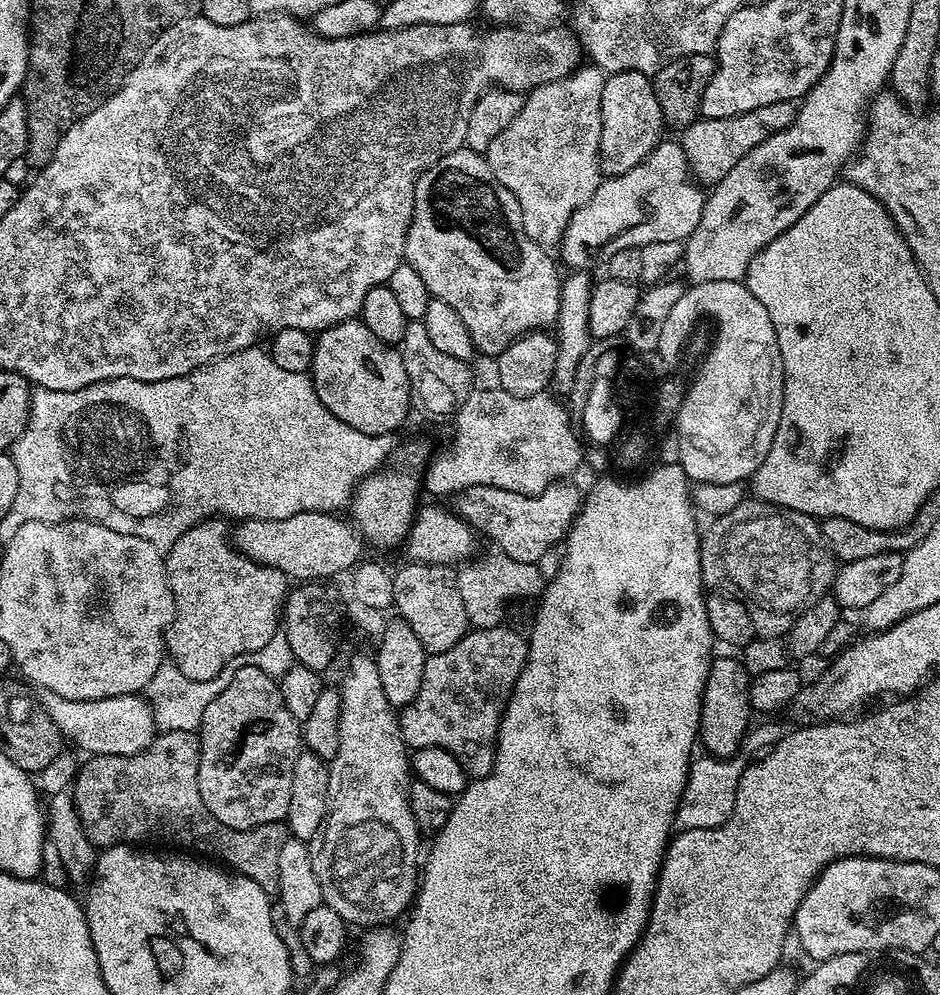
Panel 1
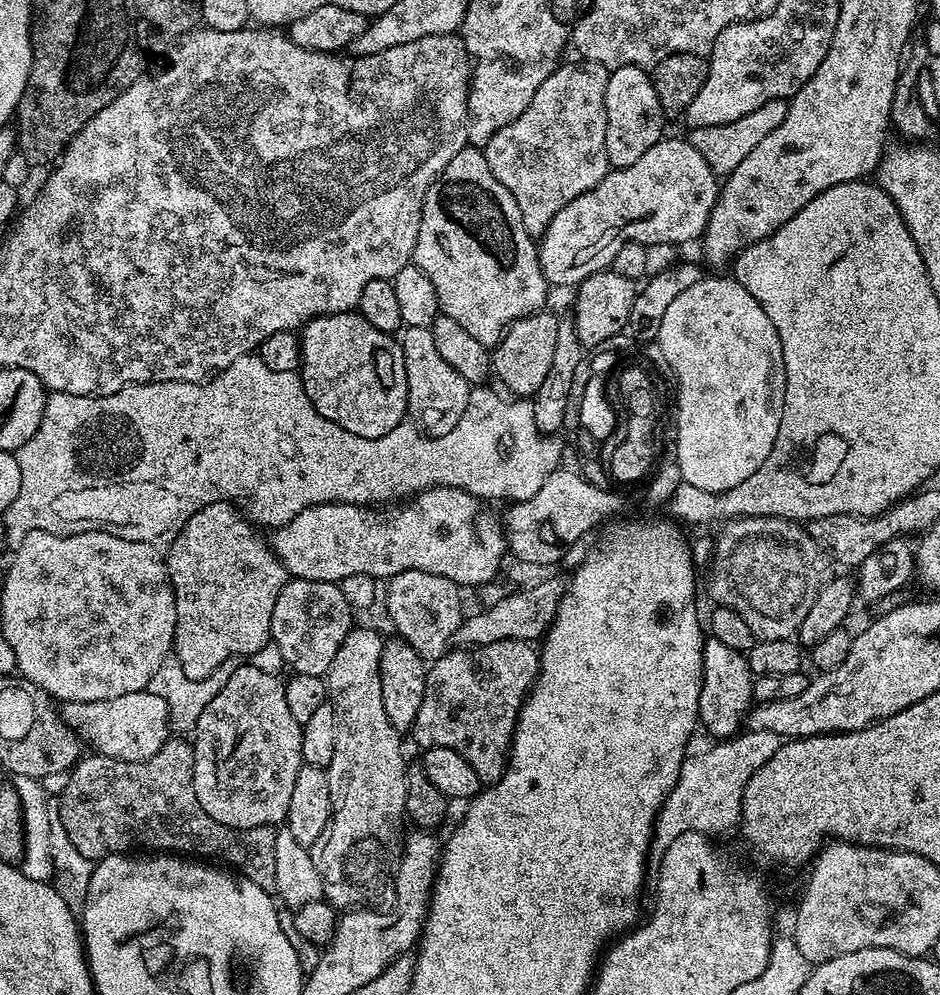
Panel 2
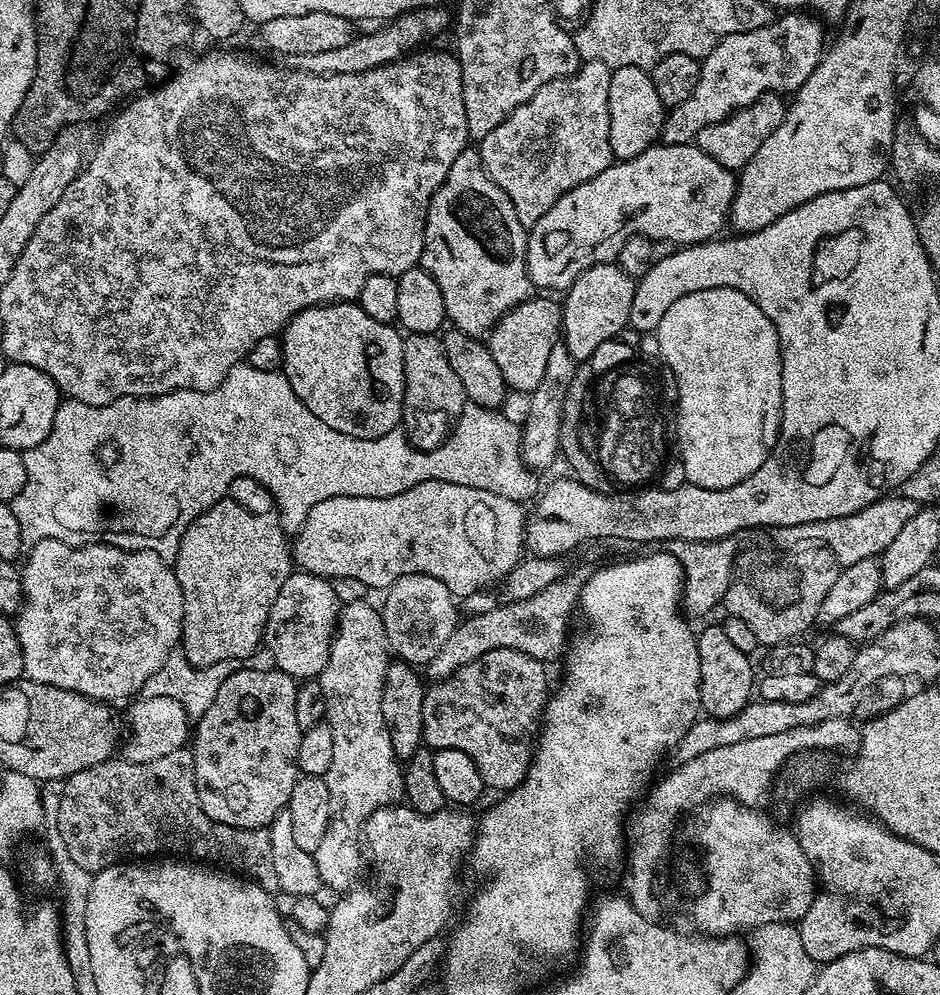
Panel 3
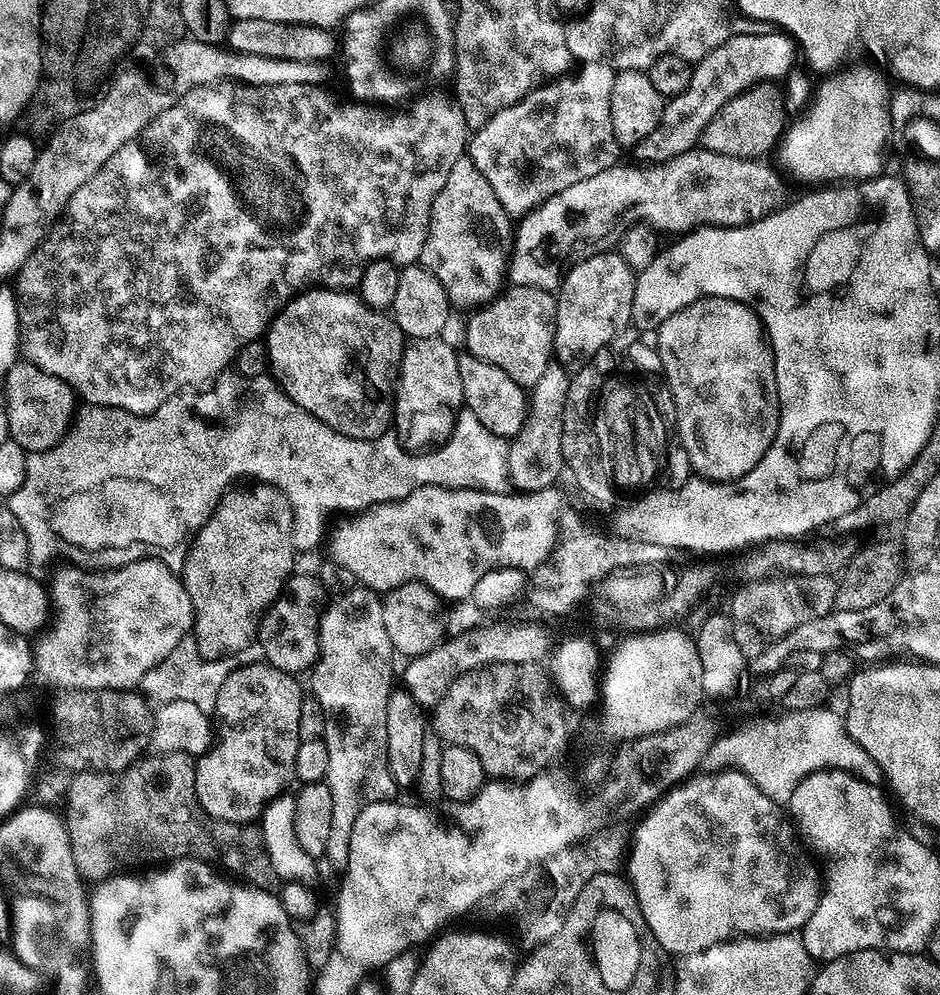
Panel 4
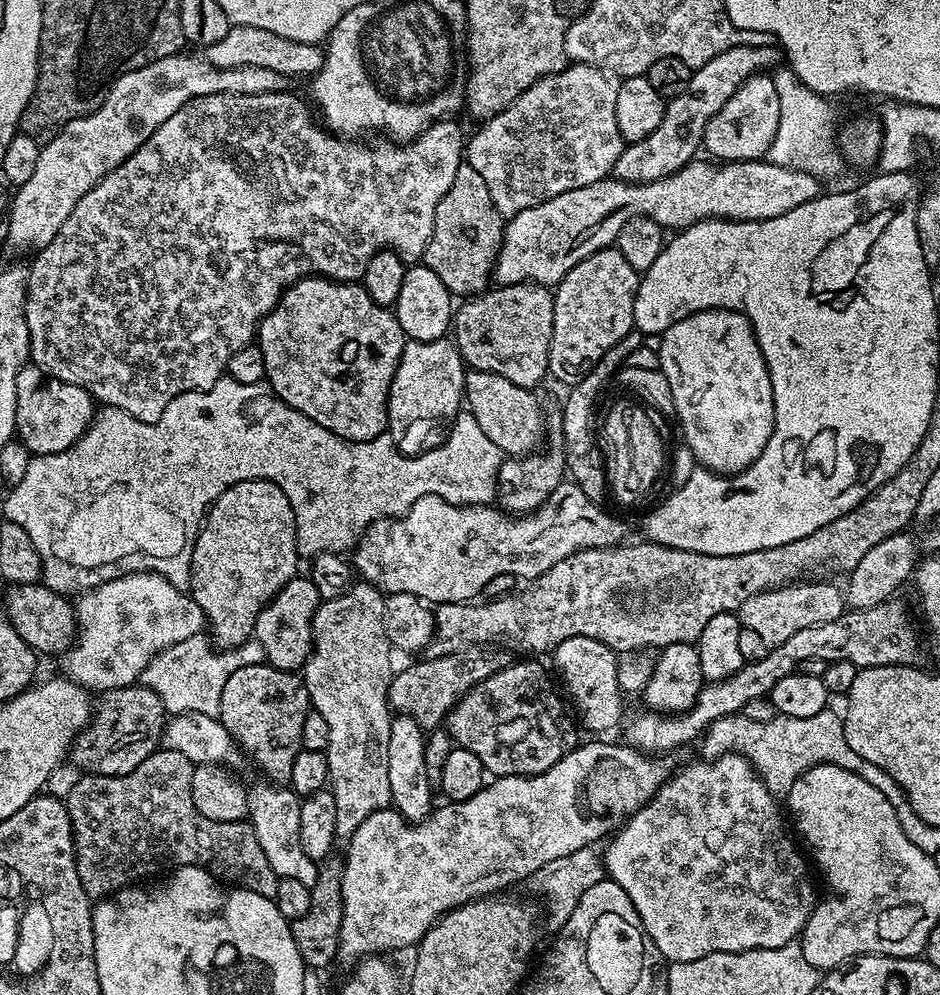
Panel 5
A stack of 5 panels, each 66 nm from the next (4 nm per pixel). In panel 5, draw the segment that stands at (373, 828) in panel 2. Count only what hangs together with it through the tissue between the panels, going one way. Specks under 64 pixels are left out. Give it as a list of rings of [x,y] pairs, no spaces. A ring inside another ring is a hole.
[[[356,582],[351,585],[347,592],[332,599],[325,599],[319,605],[313,616],[312,652],[302,667],[302,679],[308,688],[308,699],[311,707],[318,714],[322,714],[322,718],[326,718],[326,730],[330,730],[330,738],[326,749],[328,753],[328,779],[330,781],[330,790],[334,794],[334,802],[338,806],[338,822],[336,826],[340,830],[356,828],[367,816],[389,807],[392,803],[390,774],[386,770],[386,750],[390,750],[390,726],[394,715],[393,709],[388,703],[388,687],[392,684],[394,675],[392,656],[394,657],[394,649],[389,644],[386,638],[386,630],[384,629],[384,596],[379,588],[375,588],[373,584],[367,582]]]

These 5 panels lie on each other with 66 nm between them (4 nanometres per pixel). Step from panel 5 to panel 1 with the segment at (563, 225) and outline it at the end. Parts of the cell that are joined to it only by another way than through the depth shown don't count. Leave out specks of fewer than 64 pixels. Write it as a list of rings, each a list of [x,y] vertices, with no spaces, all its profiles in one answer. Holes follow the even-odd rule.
[[[661,139],[656,148],[634,170],[626,170],[626,174],[618,174],[601,179],[598,190],[573,214],[564,231],[564,238],[558,245],[559,259],[569,265],[572,270],[592,270],[596,263],[606,262],[610,254],[618,254],[618,250],[627,248],[643,248],[654,242],[683,242],[702,218],[706,192],[688,171],[688,159],[682,146],[675,140]]]

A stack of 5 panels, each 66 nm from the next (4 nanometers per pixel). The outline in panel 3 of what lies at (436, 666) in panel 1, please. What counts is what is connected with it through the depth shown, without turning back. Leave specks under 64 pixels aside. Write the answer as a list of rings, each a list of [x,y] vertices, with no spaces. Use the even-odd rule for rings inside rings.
[[[499,648],[482,654],[482,658],[474,658],[474,662],[466,662],[466,666],[459,668],[453,676],[435,681],[425,691],[422,702],[423,743],[433,750],[449,748],[470,754],[474,766],[478,766],[478,774],[482,774],[485,789],[497,788],[500,794],[512,791],[523,782],[532,764],[544,707],[548,705],[550,684],[548,688],[548,672],[544,668],[547,668],[545,661],[530,658],[530,654]]]

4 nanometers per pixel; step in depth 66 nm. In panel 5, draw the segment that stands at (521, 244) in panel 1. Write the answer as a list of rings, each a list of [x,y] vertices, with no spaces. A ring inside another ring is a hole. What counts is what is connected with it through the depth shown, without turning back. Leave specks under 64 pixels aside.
[[[462,162],[458,166],[458,172],[454,174],[450,190],[446,190],[442,202],[438,202],[438,210],[434,214],[434,230],[424,251],[422,263],[434,270],[438,278],[442,278],[442,283],[452,291],[453,297],[471,298],[485,291],[493,279],[496,260],[504,241],[505,223],[505,217],[501,216],[490,198],[490,190],[486,190],[486,182],[482,182],[482,174],[478,174],[474,166]]]

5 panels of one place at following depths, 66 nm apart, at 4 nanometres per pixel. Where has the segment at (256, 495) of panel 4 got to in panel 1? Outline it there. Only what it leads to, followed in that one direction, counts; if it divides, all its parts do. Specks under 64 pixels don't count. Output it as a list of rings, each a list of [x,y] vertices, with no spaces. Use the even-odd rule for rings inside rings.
[[[209,518],[195,524],[190,530],[186,530],[182,534],[182,538],[178,538],[178,542],[174,542],[174,546],[170,546],[166,549],[166,555],[164,556],[166,578],[168,579],[170,590],[172,591],[172,597],[176,603],[176,617],[172,620],[166,637],[166,652],[170,657],[171,663],[176,664],[178,670],[180,670],[186,678],[200,681],[214,679],[219,671],[222,670],[232,658],[236,658],[239,655],[248,655],[251,651],[260,650],[262,646],[266,646],[281,627],[282,609],[285,604],[285,597],[290,591],[289,577],[284,576],[278,570],[274,570],[270,566],[259,564],[250,558],[246,558],[236,549],[236,545],[233,544],[230,539],[229,525],[224,525],[222,521],[223,519],[220,518]]]

